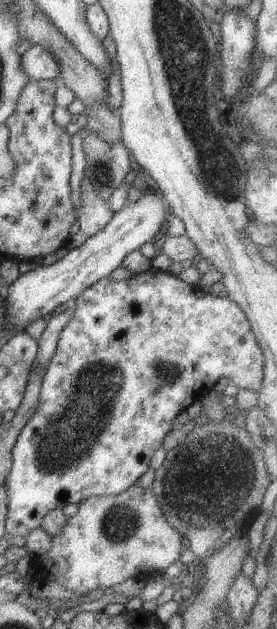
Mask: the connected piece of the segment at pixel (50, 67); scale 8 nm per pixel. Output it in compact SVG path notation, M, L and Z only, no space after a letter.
M32 45L21 57L21 64L26 75L36 81L60 80L60 68L56 58L46 48Z

